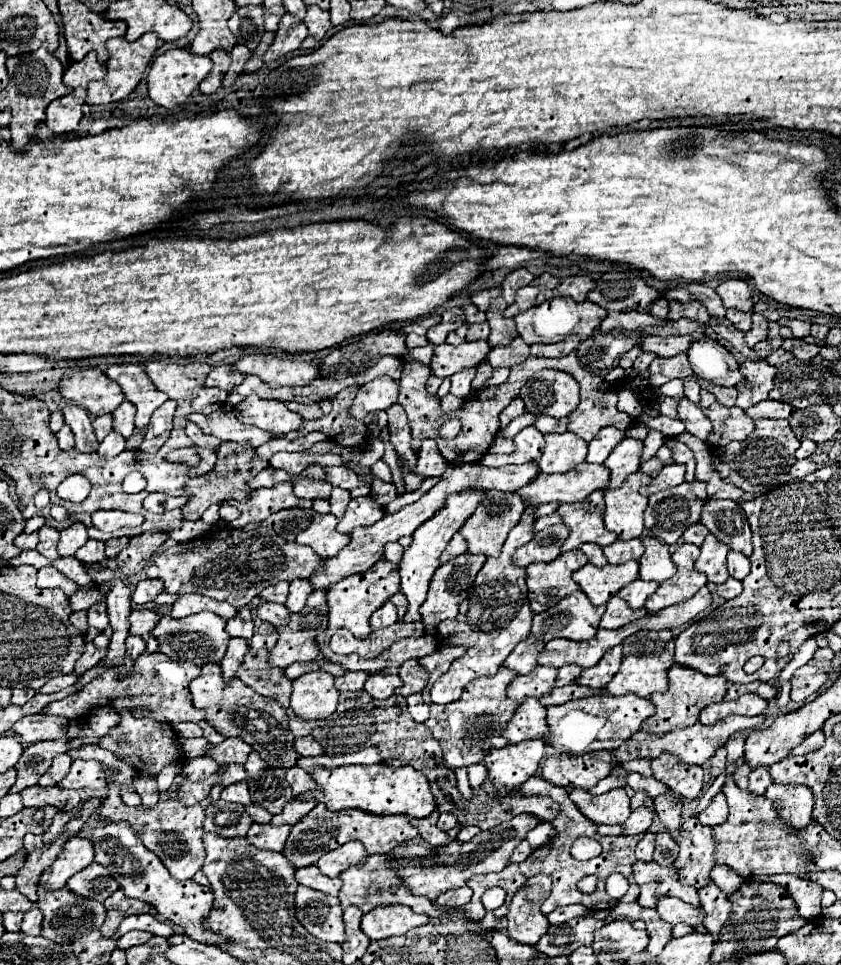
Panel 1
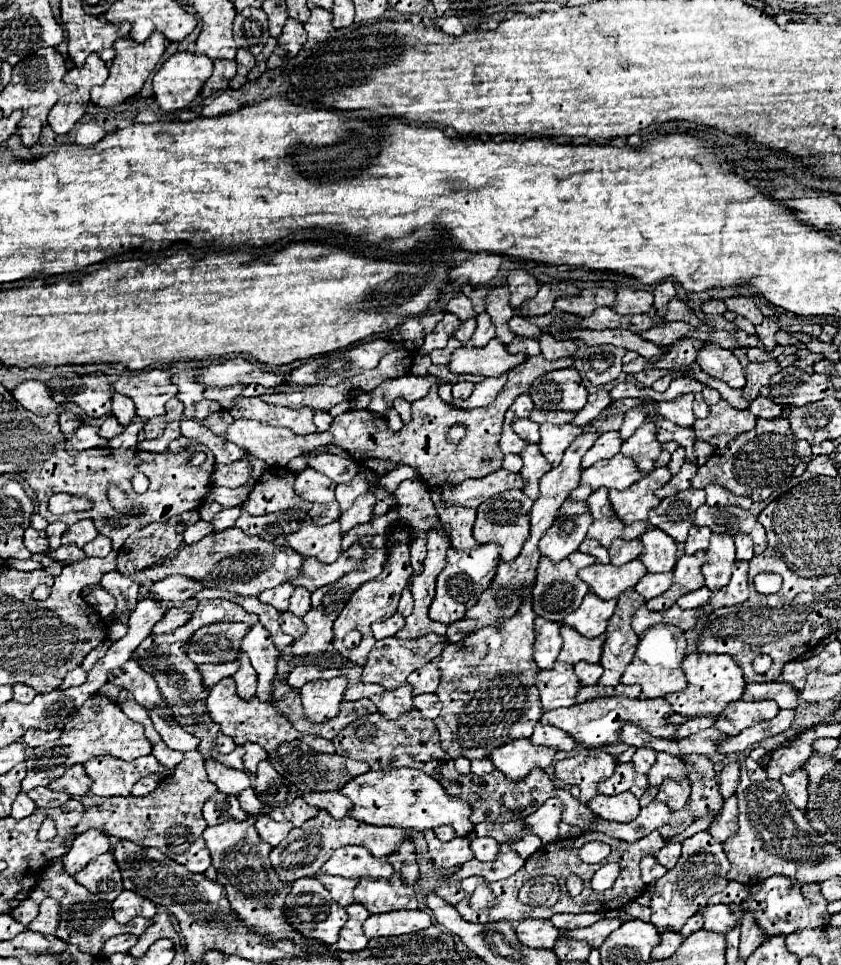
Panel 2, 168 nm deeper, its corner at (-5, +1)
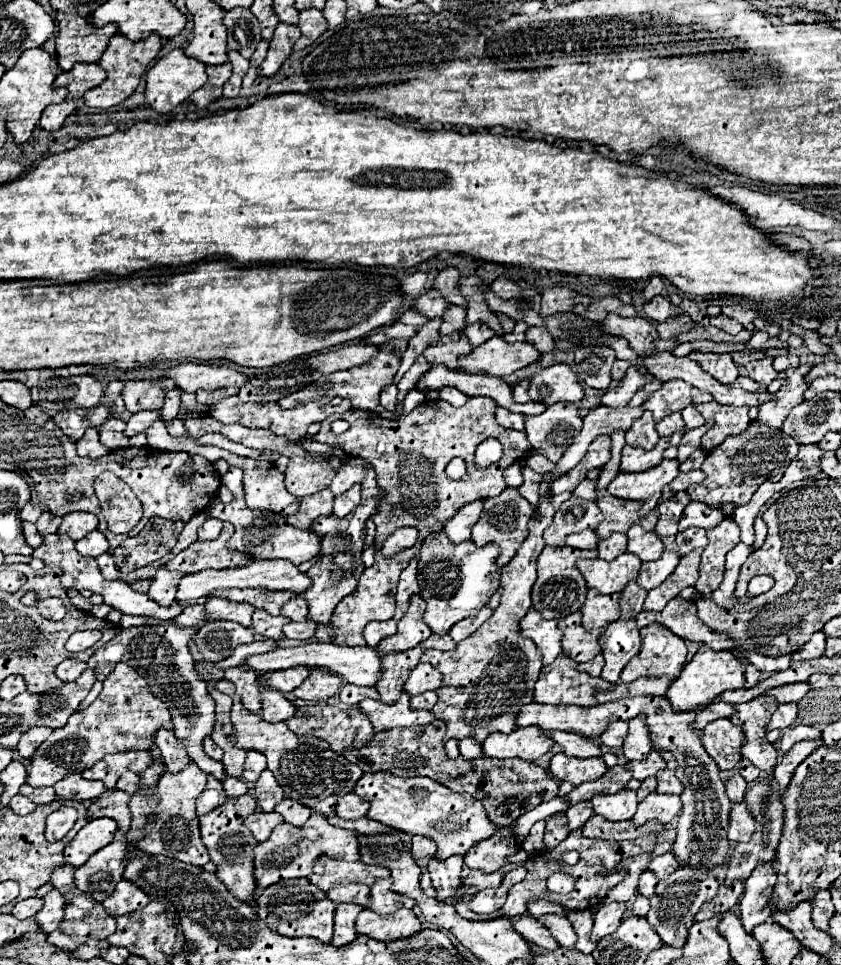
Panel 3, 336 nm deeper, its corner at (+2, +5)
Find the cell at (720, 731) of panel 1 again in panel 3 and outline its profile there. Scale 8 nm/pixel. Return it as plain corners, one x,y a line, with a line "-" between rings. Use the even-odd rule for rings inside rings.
779,704
771,722
767,724
767,730
775,730
775,728
787,728
795,724
795,716
797,716
797,704

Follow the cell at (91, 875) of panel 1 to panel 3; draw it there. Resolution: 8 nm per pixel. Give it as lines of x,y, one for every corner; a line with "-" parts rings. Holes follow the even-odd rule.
113,840
105,848
97,850
83,866
75,870
75,886
93,896
93,900
103,902
121,880
125,868
125,850
127,844
121,840

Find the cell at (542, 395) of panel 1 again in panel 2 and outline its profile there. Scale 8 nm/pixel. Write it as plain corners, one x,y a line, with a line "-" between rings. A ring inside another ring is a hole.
576,368
554,370
534,380
530,398
540,410
572,410
578,412
588,400
588,390

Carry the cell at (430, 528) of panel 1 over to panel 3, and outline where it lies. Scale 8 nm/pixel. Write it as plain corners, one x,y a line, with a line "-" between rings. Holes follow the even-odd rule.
413,594
409,602
409,610
399,620
399,630
393,636
387,636
377,646
379,652
403,652
417,646
421,640
431,636
429,626
423,622
425,600
419,594

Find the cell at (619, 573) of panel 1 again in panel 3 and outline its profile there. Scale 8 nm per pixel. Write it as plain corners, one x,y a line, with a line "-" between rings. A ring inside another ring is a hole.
631,552
621,554
613,562
605,562
601,558
595,560
577,560
577,568
581,570
589,588
597,590
599,594
613,594
621,592
627,582
639,576
641,560

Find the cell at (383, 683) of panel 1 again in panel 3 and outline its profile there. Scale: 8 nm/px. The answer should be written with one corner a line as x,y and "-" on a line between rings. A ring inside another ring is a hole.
403,692
399,700
395,700
393,704
383,704
381,700
363,700
359,706
369,716
377,732
385,728
395,728
395,726
405,728
413,724
429,724
435,720
435,716
431,716
425,710
411,710
407,692

